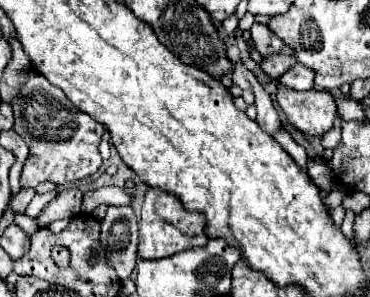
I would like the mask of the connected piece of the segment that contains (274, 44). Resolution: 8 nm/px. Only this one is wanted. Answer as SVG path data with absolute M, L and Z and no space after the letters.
M254 22L254 26L250 28L250 32L252 32L252 40L256 42L256 48L258 48L258 52L262 56L268 56L268 54L274 54L274 52L282 52L282 54L292 54L294 52L266 24Z

